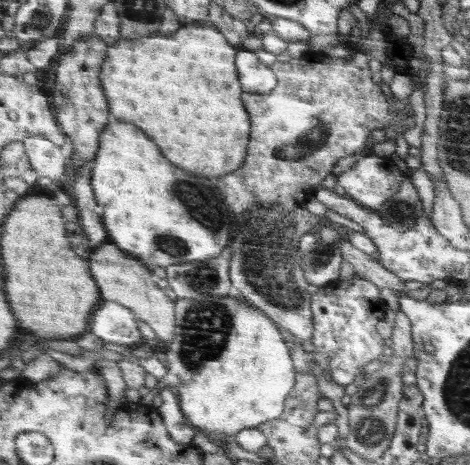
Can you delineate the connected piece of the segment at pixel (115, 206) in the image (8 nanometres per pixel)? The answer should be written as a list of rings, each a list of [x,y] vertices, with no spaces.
[[[110,123],[101,138],[101,150],[96,158],[93,187],[98,202],[104,207],[104,218],[110,240],[126,252],[132,252],[146,264],[172,266],[220,256],[234,240],[234,212],[222,200],[218,180],[204,184],[198,176],[176,168],[160,150],[160,146],[134,124]]]

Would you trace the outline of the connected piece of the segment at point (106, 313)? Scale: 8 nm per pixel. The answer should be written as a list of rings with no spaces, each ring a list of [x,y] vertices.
[[[106,302],[99,306],[100,310],[94,313],[90,331],[97,334],[108,344],[119,344],[133,348],[146,342],[140,326],[138,326],[137,312],[119,302]]]

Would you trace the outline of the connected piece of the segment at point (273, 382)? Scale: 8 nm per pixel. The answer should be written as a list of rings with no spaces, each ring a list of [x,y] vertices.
[[[234,292],[231,293],[231,296],[225,296],[225,298],[208,300],[184,300],[182,298],[177,304],[177,325],[177,338],[165,348],[169,361],[168,375],[150,391],[145,400],[146,404],[153,404],[154,399],[160,395],[165,387],[178,388],[182,408],[191,424],[202,429],[206,434],[216,435],[222,440],[223,437],[237,436],[243,429],[257,429],[263,423],[279,418],[282,411],[285,410],[285,401],[296,386],[296,366],[292,366],[291,352],[288,352],[288,348],[286,348],[286,344],[284,344],[284,340],[282,340],[282,336],[280,336],[280,332],[276,328],[276,321],[272,322],[272,317],[266,315],[260,308],[256,308],[250,302],[242,302]]]

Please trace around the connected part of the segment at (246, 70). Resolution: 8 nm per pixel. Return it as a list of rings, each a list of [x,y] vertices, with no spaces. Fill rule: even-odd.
[[[242,50],[237,54],[243,91],[270,94],[277,86],[277,75],[271,67],[262,64],[254,52]]]

